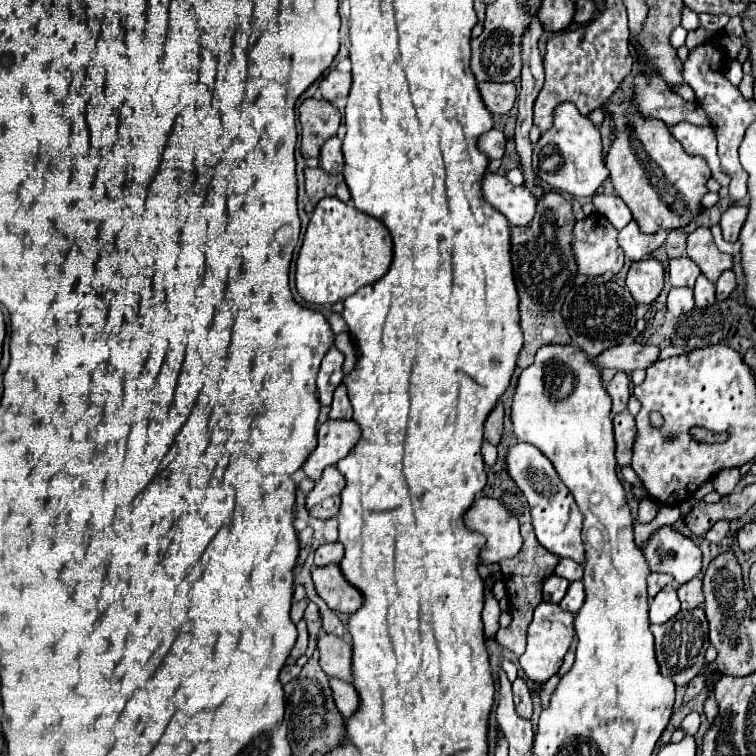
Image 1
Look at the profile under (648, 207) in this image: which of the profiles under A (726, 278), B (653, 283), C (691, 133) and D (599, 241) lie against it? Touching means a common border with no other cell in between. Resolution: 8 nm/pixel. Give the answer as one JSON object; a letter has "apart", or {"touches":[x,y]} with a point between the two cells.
{"A":"apart","B":"apart","C":{"touches":[689,153]},"D":"apart"}

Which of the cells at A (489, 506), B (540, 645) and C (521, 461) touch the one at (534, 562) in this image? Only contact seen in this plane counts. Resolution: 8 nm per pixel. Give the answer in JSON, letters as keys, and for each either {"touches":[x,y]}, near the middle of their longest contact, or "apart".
{"A":{"touches":[519,549]},"B":{"touches":[527,629]},"C":{"touches":[541,544]}}

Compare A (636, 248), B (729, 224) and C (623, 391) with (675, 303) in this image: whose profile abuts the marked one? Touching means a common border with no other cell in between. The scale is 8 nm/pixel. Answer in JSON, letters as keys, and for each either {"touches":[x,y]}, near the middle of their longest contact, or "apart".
{"A":"apart","B":"apart","C":"apart"}

